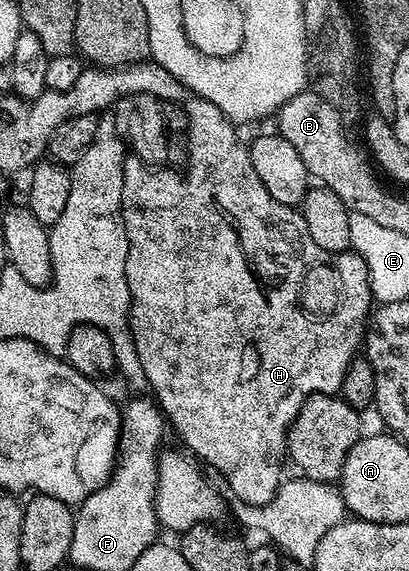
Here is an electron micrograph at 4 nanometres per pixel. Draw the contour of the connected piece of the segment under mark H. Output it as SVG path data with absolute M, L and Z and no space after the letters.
M128 157L124 160L122 173L122 217L128 234L128 256L126 257L126 281L130 285L132 298L132 314L130 326L134 345L138 349L138 358L142 360L142 373L146 373L146 381L154 396L155 402L164 412L167 422L180 434L180 439L193 451L197 460L205 459L208 467L218 469L230 481L230 489L238 493L242 501L250 505L266 505L276 496L280 488L280 462L285 462L288 449L288 431L292 427L294 417L298 417L298 409L311 395L339 394L346 369L357 356L357 351L348 351L348 355L340 355L344 347L340 347L340 335L332 331L332 323L328 319L320 319L316 311L312 311L312 319L304 315L304 311L268 311L270 325L260 327L260 315L264 315L264 299L260 299L260 291L256 291L256 283L252 283L252 275L248 275L248 267L244 267L244 259L240 259L240 238L235 227L222 214L219 207L212 202L211 194L203 186L200 187L192 179L180 175L179 170L167 166L149 167L142 160Z

